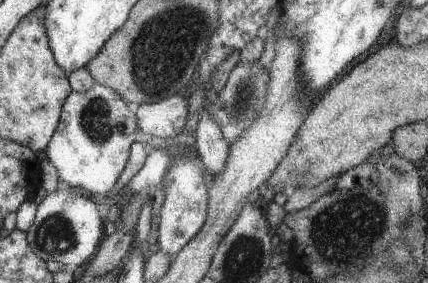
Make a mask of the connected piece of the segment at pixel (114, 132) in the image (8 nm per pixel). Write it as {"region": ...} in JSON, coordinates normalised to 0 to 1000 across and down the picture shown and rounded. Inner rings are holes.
{"region":[[[220,300],[203,325],[168,322],[147,367],[138,445],[103,534],[138,615],[140,650],[187,664],[224,703],[264,668],[297,587],[306,516],[329,466],[299,367],[255,307]]]}

